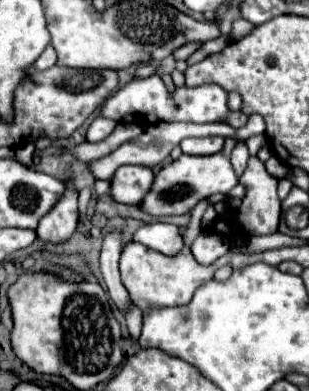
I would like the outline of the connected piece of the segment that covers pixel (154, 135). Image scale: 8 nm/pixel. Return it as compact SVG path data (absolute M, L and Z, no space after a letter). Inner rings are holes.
M251 115L249 121L245 123L245 127L241 129L234 129L225 123L211 123L211 124L193 124L193 123L153 123L145 129L145 133L129 143L123 143L119 145L113 153L109 153L107 157L101 157L97 161L91 161L89 163L89 169L93 173L93 177L97 179L111 179L115 169L125 165L125 163L137 163L137 165L147 165L147 167L155 167L155 165L161 165L163 159L169 155L171 147L173 145L179 145L180 141L184 138L189 137L194 134L194 137L207 137L207 136L223 136L227 137L237 137L241 141L245 141L247 137L251 135L257 135L257 133L265 133L265 121L261 115Z

